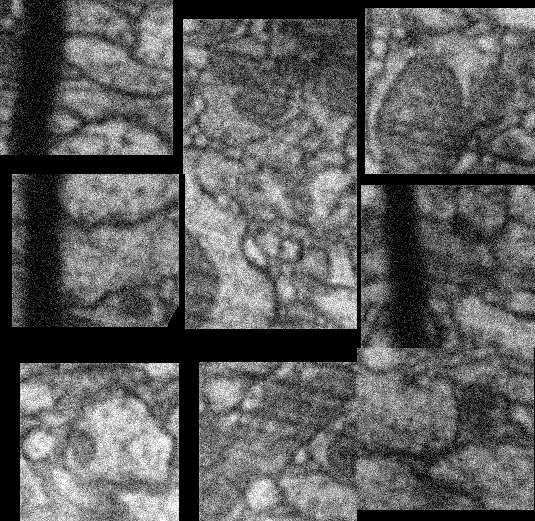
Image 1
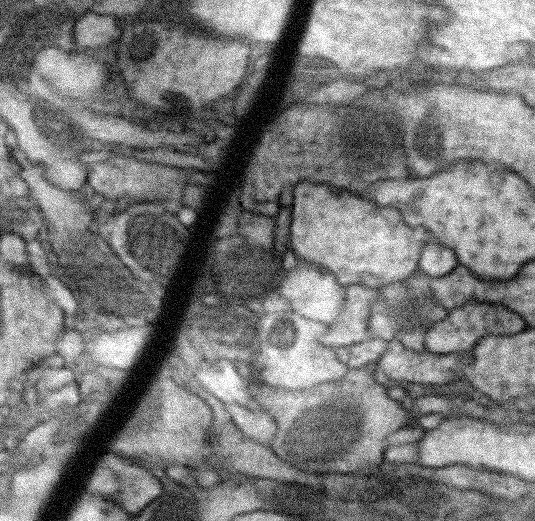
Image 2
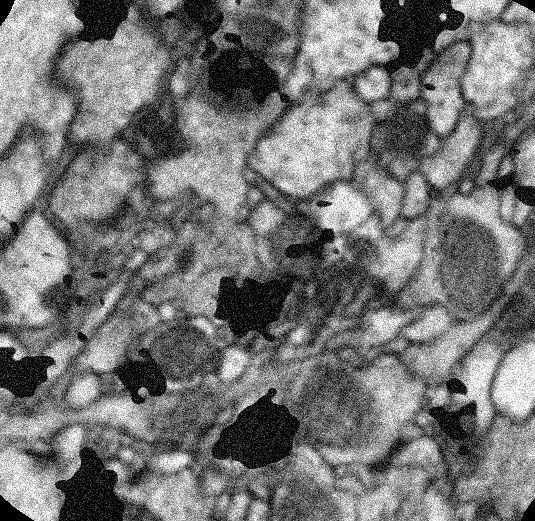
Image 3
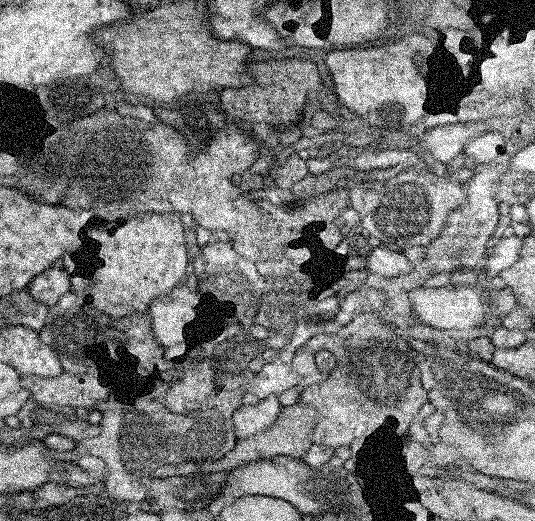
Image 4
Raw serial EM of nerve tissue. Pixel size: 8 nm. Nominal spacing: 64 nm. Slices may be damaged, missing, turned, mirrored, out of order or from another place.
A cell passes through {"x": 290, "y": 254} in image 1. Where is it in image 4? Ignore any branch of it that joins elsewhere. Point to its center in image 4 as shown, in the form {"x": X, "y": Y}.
{"x": 527, "y": 361}

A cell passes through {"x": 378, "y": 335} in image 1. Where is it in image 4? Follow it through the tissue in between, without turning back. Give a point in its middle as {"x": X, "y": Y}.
{"x": 195, "y": 359}

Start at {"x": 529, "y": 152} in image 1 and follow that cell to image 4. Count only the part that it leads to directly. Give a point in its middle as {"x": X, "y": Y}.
{"x": 276, "y": 378}

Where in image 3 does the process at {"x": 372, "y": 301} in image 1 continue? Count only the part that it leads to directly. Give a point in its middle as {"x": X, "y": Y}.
{"x": 435, "y": 320}

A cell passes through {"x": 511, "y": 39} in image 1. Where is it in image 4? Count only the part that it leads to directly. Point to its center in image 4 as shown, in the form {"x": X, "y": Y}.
{"x": 319, "y": 455}

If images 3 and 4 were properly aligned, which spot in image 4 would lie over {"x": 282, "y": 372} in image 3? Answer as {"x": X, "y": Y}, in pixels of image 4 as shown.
{"x": 369, "y": 310}

